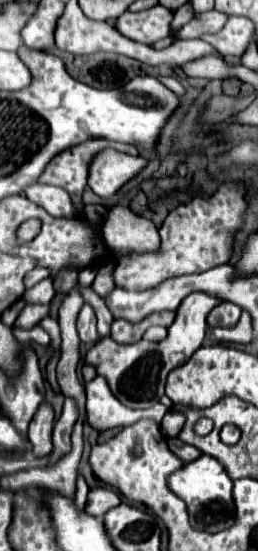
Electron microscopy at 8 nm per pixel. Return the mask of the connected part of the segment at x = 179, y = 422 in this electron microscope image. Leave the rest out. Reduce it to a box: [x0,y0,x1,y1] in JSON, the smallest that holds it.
[161,411,185,438]

